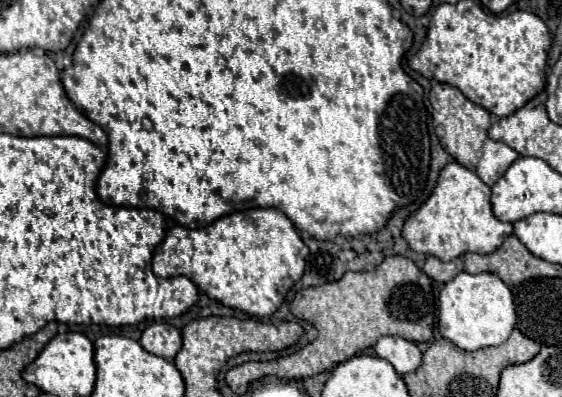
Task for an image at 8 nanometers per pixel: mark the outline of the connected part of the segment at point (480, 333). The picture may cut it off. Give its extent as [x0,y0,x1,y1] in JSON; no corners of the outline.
[438,273,516,351]

